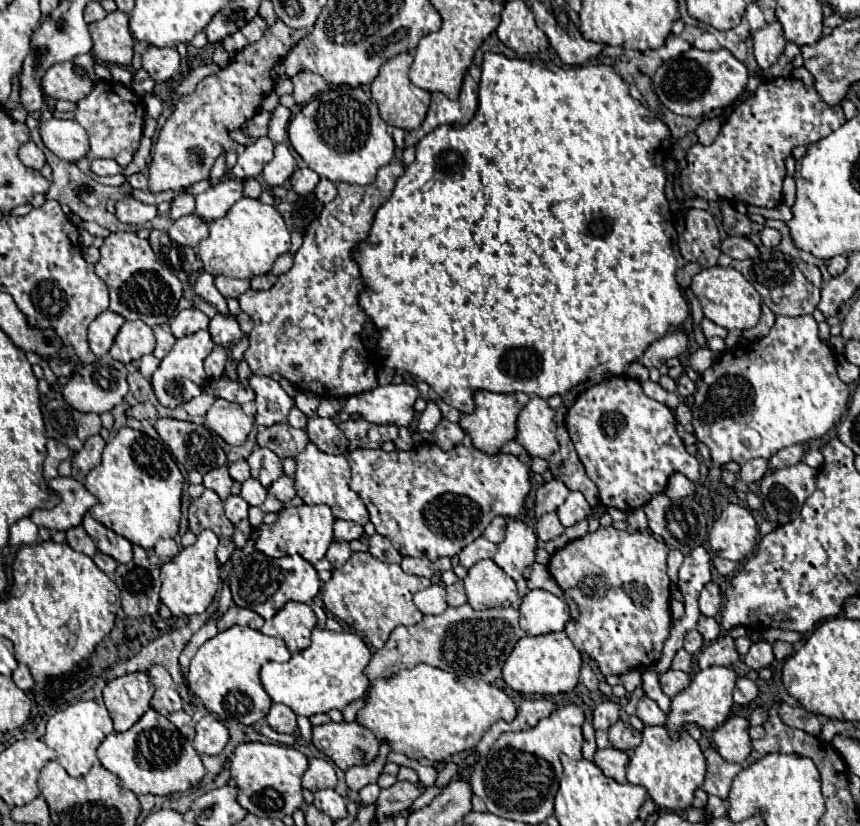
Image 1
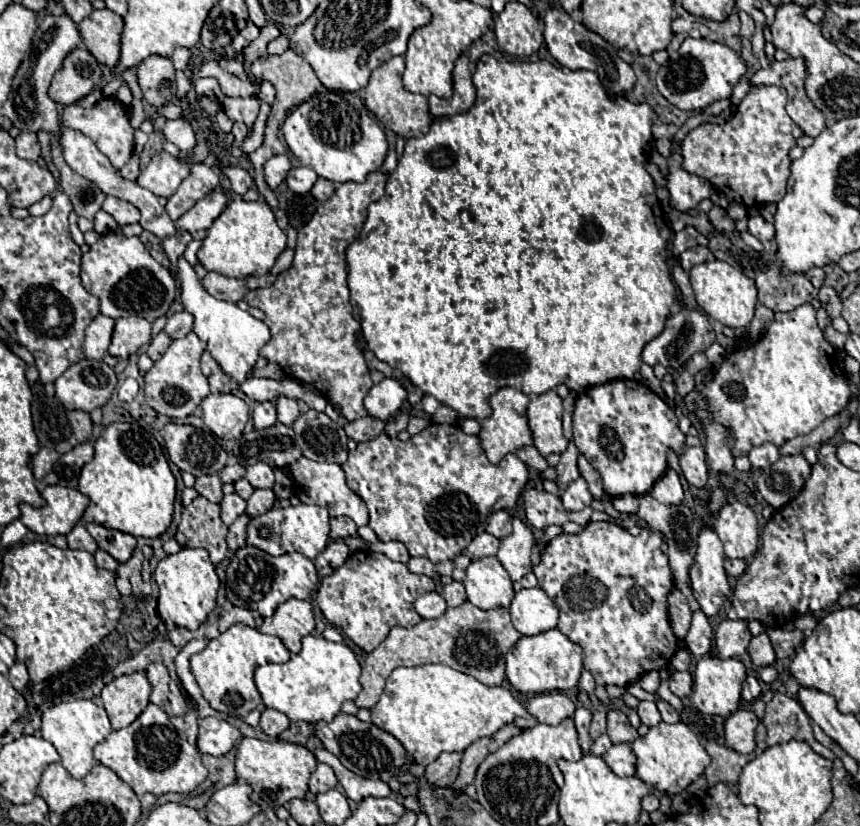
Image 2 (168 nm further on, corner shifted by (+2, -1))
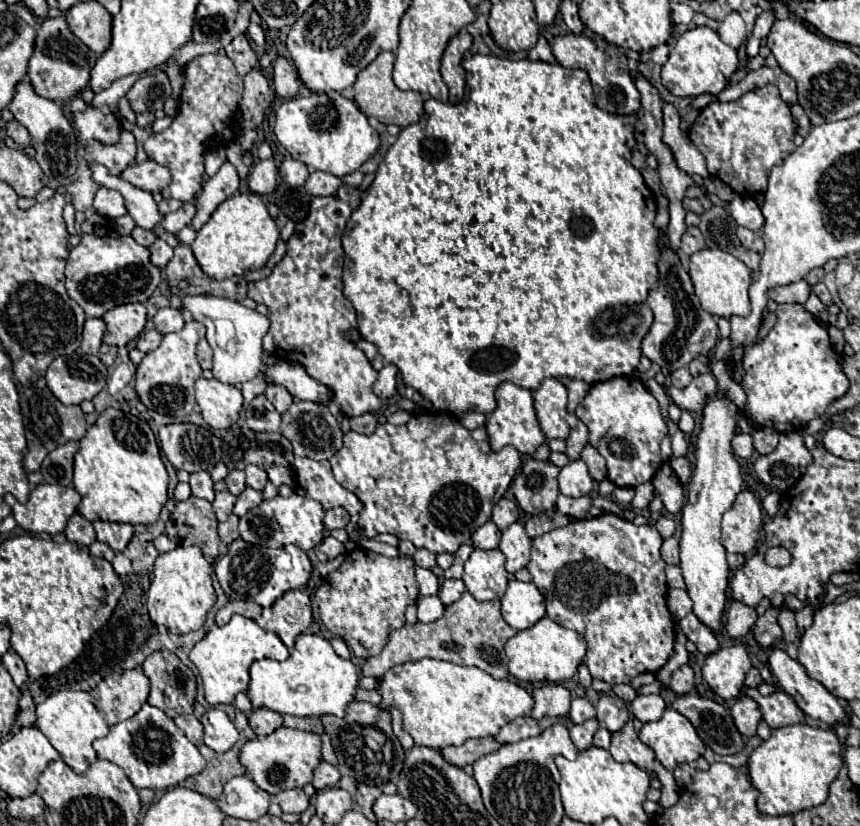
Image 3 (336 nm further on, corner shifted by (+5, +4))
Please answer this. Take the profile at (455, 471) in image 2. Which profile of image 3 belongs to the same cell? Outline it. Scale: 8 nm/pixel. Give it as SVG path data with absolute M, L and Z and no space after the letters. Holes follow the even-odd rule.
M417 413L405 425L377 425L373 435L359 435L355 431L345 433L343 447L331 457L331 467L335 479L363 503L359 529L365 537L373 539L379 533L391 533L411 541L415 547L425 547L439 555L455 553L459 545L471 543L471 535L491 519L497 487L513 481L521 467L521 457L515 447L503 447L493 453L485 427L469 431L449 413Z

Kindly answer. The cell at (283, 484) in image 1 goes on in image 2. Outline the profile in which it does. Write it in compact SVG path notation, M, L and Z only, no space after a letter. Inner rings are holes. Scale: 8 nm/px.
M254 490L254 494L246 502L248 502L246 514L252 518L260 516L274 506L274 492L272 490Z

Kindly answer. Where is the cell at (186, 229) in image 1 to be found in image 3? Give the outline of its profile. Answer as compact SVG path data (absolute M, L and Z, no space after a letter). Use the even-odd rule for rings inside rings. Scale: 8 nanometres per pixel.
M157 239L151 247L151 261L159 267L159 269L165 269L165 265L171 261L173 257L173 249L163 241L163 239Z

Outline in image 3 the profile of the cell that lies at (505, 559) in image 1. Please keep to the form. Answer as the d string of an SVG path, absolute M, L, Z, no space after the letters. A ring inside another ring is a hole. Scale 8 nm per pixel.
M513 523L511 527L507 527L501 535L499 549L507 557L505 569L509 573L523 569L529 563L529 549L531 549L531 539L527 537L525 527L521 523Z

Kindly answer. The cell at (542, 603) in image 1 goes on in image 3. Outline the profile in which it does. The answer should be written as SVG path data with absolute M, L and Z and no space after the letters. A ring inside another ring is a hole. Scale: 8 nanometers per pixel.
M513 579L501 599L501 615L515 629L529 629L547 615L545 599L535 583Z

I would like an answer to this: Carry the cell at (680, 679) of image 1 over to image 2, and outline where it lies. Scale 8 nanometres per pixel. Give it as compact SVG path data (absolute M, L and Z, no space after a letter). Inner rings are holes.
M672 672L670 674L670 690L678 698L686 698L692 692L692 676L690 672Z

